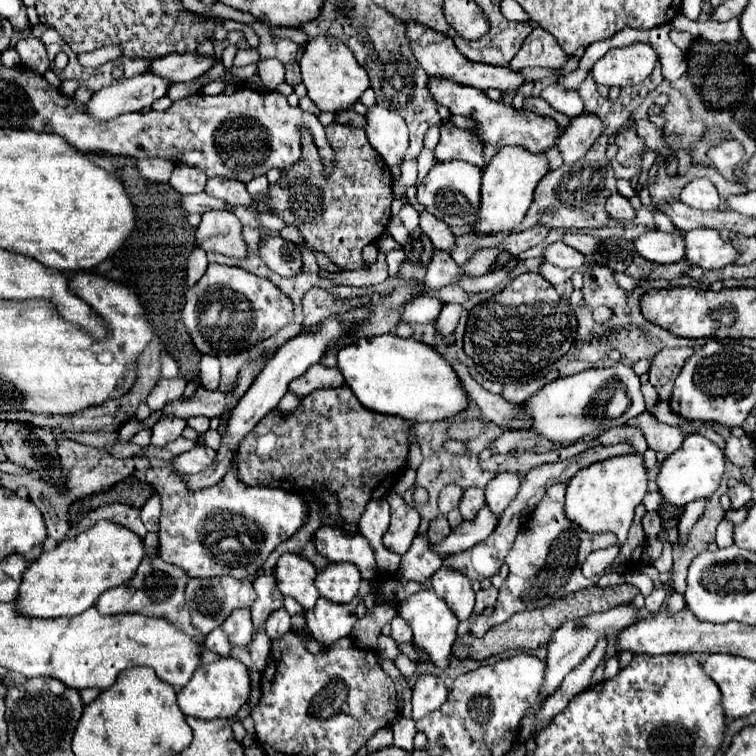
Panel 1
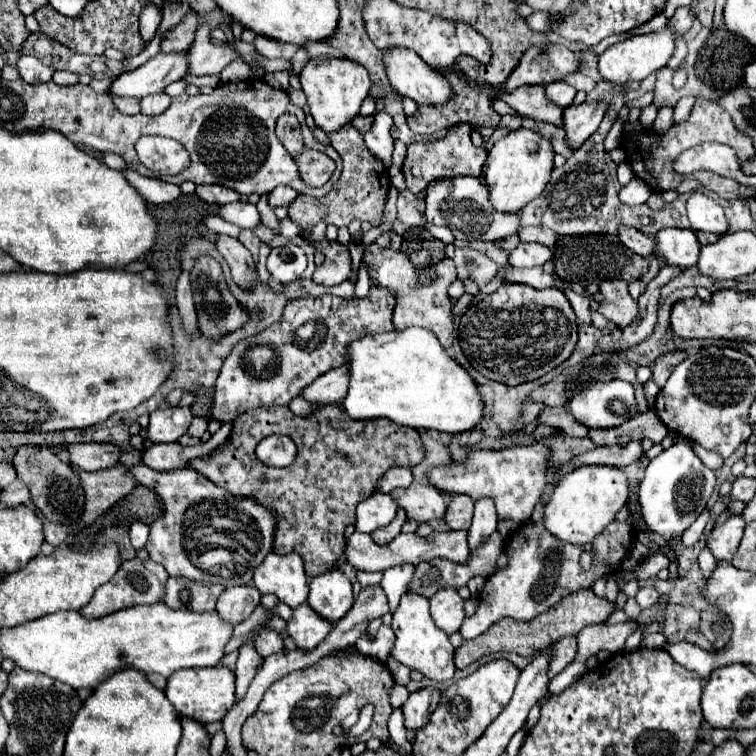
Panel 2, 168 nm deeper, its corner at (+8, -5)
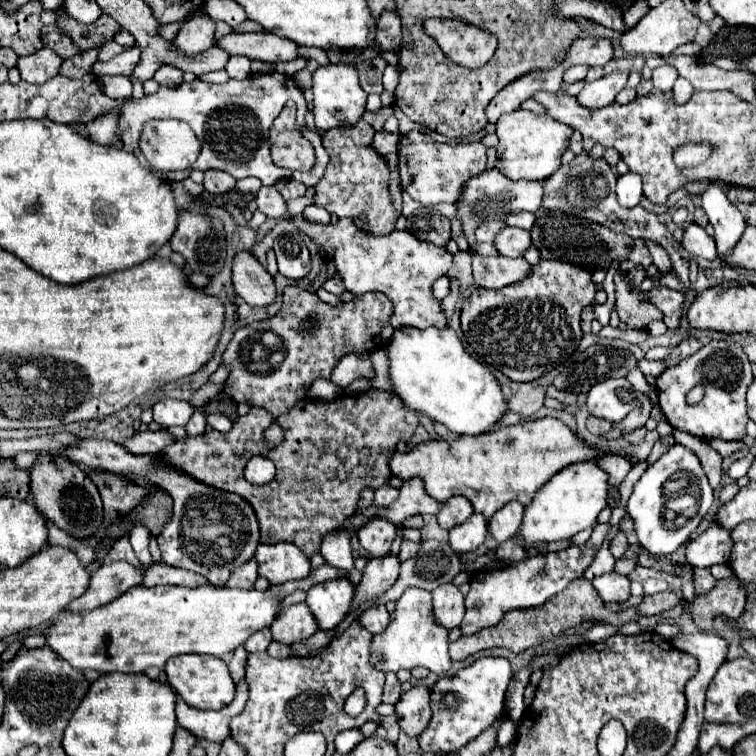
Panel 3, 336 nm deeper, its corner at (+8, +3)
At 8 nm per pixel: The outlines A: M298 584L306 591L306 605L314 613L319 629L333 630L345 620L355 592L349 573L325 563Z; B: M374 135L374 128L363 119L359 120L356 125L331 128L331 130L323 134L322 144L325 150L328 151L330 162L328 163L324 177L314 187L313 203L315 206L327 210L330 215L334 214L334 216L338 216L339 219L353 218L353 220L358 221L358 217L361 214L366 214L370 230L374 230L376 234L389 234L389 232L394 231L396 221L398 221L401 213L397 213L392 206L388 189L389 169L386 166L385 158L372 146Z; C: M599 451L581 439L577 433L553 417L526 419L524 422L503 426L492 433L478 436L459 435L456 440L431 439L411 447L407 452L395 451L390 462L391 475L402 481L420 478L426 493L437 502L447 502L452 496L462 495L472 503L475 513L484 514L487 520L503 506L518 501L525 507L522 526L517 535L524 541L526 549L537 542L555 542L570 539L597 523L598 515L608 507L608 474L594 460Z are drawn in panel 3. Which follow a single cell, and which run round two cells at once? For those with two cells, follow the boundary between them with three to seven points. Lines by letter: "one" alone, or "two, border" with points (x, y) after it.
A: two, border (348, 577), (342, 574), (316, 582), (307, 591)
B: one
C: two, border (593, 460), (587, 459), (574, 462), (560, 469), (533, 495), (527, 507)

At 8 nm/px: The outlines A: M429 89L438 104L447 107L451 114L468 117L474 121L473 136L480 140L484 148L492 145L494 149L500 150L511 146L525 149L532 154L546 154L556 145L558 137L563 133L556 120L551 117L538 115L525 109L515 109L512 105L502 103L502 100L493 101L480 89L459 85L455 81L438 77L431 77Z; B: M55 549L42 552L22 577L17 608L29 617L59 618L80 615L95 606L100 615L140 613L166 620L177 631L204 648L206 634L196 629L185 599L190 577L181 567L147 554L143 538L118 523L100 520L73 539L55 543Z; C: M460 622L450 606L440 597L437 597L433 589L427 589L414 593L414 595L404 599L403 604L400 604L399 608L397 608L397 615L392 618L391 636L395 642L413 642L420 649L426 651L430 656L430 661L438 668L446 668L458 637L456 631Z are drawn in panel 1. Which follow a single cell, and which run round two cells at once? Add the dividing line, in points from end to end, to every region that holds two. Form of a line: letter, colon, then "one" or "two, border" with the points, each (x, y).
A: one
B: two, border (146, 553), (131, 579), (125, 584), (108, 588), (97, 599), (94, 603), (95, 605)
C: two, border (397, 614), (407, 622), (412, 632), (413, 641)

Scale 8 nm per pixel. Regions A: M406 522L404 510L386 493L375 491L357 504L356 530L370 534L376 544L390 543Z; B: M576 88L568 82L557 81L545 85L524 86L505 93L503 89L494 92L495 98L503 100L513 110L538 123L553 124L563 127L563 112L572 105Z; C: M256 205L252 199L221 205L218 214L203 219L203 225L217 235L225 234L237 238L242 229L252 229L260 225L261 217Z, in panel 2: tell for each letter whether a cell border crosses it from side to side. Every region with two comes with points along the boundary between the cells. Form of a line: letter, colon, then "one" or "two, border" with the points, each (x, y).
A: two, border (398, 508), (395, 516), (386, 525), (373, 529), (369, 533)
B: two, border (545, 87), (546, 95), (564, 109)
C: two, border (218, 214), (229, 222), (243, 228)

